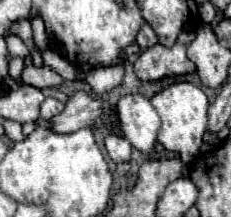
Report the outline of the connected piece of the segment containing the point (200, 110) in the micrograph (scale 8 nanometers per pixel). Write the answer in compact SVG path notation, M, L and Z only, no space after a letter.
M174 82L168 88L156 92L150 98L150 102L152 102L152 106L156 108L156 112L162 120L162 126L160 126L160 132L158 132L158 142L166 150L178 152L184 162L194 160L200 154L202 134L208 126L208 116L206 116L208 98L206 98L206 94L198 86L194 86L192 82Z

